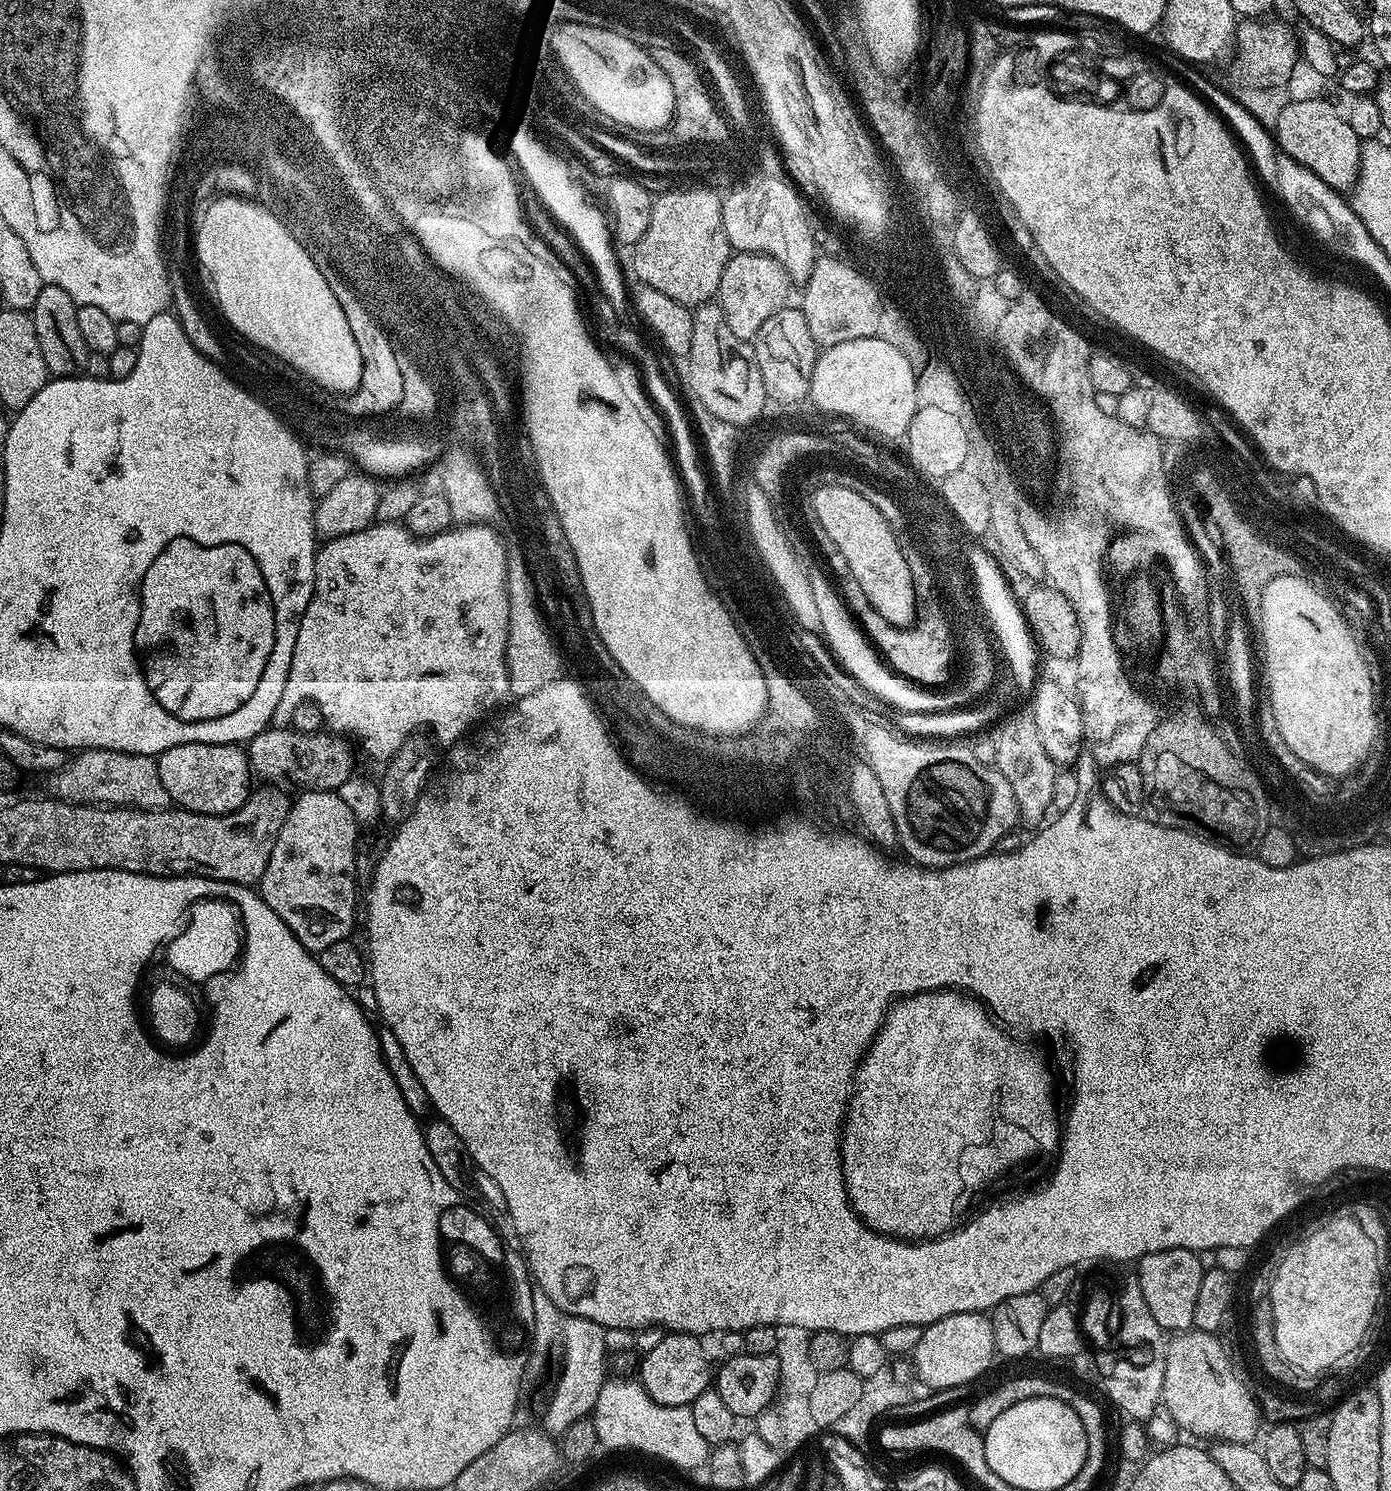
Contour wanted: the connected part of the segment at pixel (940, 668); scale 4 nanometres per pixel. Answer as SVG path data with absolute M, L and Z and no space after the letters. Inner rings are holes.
M850 573L838 577L838 592L864 635L897 676L908 682L912 680L912 684L918 686L924 680L944 680L944 668L954 668L948 661L948 652L944 652L944 640L924 636L924 632L896 632L896 628L888 628L886 618L882 618L882 614L870 606L870 598L862 594L862 586L858 586Z

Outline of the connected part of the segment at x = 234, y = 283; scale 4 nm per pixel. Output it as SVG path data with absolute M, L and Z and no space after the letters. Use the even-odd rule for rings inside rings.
M243 196L213 202L212 208L208 208L199 220L194 250L212 283L212 292L216 295L221 314L245 336L241 337L249 345L289 364L317 389L337 394L357 391L364 364L342 306L334 298L314 259L269 208L263 208L255 200L245 200Z

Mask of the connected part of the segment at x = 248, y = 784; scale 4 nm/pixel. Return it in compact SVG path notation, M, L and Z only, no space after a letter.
M190 742L170 746L156 760L158 778L166 786L169 801L177 809L207 816L229 816L250 799L254 773L247 751L239 744L207 744Z

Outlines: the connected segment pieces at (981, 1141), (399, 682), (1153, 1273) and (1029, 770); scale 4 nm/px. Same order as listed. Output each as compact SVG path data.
M959 990L919 992L897 1000L889 1008L880 1023L880 1028L876 1031L876 1037L872 1039L871 1046L864 1053L864 1058L852 1078L848 1111L840 1133L840 1161L846 1194L853 1210L860 1215L860 1221L867 1228L873 1228L883 1236L894 1236L909 1242L919 1242L943 1235L971 1206L979 1188L994 1183L1011 1168L1016 1168L1019 1164L1034 1159L1035 1156L1044 1156L1047 1152L1057 1151L1062 1140L1062 1120L1061 1117L1060 1120L1056 1117L1056 1100L1052 1097L1052 1072L1038 1049L1027 1048L1026 1045L1011 1040L1007 1034L1009 1035L979 1000Z
M374 522L369 528L363 528L352 534L342 534L333 540L324 540L316 549L314 562L314 590L302 622L298 626L298 638L294 642L294 654L290 658L290 670L286 674L286 686L282 686L282 698L272 715L272 724L291 725L294 709L298 702L313 700L323 705L328 692L344 692L344 728L356 735L360 748L372 760L387 762L405 743L411 741L419 728L429 728L432 736L440 744L452 746L471 724L476 724L491 708L501 707L505 703L504 672L504 623L510 620L508 605L508 550L501 533L496 528L480 523L461 523L447 528L433 536L416 536L408 531L403 523L381 524Z
M1185 1248L1158 1250L1143 1256L1137 1268L1140 1269L1134 1272L1134 1276L1140 1282L1142 1298L1146 1298L1150 1314L1154 1314L1154 1322L1158 1322L1158 1326L1168 1334L1189 1331L1194 1325L1194 1305L1198 1303L1198 1290L1205 1274L1196 1253Z
M1016 714L1005 715L995 725L996 731L991 733L990 737L994 740L997 755L994 767L1000 771L1002 778L1006 778L1006 782L1010 782L1010 790L1014 790L1020 820L1023 823L1039 825L1049 815L1047 812L1050 812L1052 808L1048 766L1050 767L1053 761L1042 746L1041 739L1038 738L1038 730L1035 728L1033 717L1028 714L1026 716L1014 715Z

